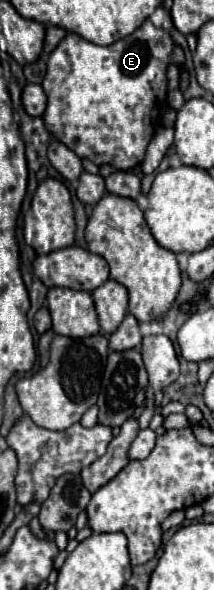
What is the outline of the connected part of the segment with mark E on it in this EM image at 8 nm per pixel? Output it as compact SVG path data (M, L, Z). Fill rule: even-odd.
M145 20L133 34L113 42L111 46L97 46L93 42L87 42L85 38L77 36L77 34L67 34L59 46L51 52L49 60L47 60L47 74L45 74L45 80L43 80L43 88L45 88L45 94L47 94L47 110L43 114L43 122L45 122L45 128L47 132L63 142L67 148L71 148L79 158L87 158L91 160L93 164L101 166L101 164L109 164L109 166L115 166L115 168L139 168L145 160L145 152L147 152L147 146L155 134L155 128L157 128L157 122L159 122L159 112L161 112L161 104L163 100L167 100L167 66L171 64L171 50L173 50L173 40L169 38L169 34L161 28L155 28L149 20Z

